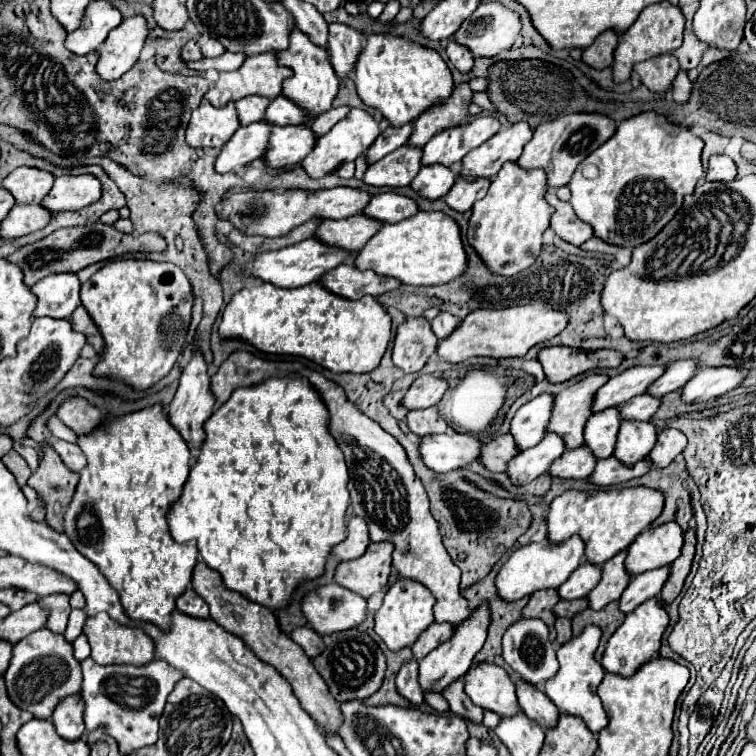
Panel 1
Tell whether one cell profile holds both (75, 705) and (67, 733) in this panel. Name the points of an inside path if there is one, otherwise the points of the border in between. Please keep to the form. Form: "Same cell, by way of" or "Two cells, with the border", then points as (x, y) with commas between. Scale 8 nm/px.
Same cell, by way of (61, 716)

